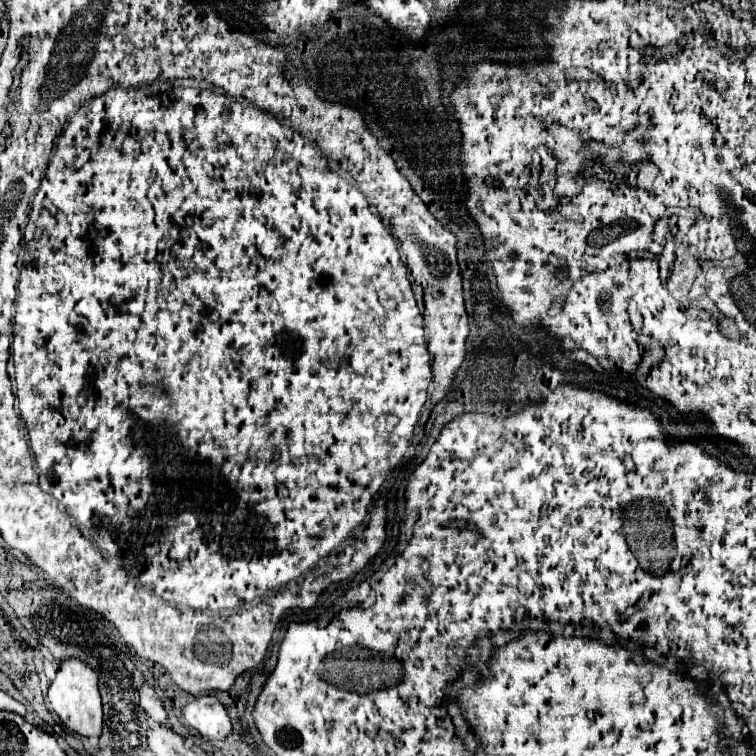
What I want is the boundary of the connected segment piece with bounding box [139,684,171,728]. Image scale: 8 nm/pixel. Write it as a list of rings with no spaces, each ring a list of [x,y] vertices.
[[[143,684],[143,688],[139,690],[139,698],[141,698],[141,706],[143,706],[145,712],[153,718],[153,722],[157,722],[159,726],[171,728],[169,718],[167,718],[167,712],[165,712],[159,696],[155,694],[155,690],[153,690],[149,684]]]

